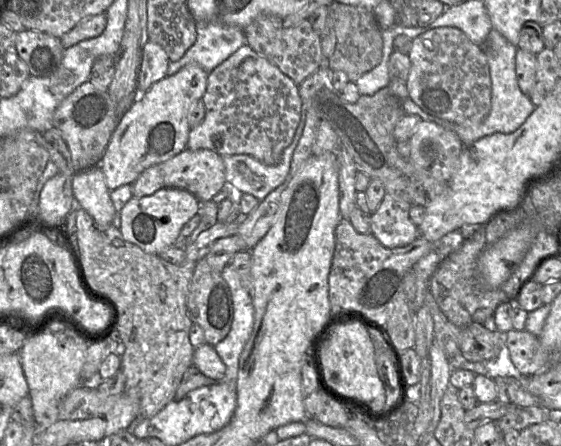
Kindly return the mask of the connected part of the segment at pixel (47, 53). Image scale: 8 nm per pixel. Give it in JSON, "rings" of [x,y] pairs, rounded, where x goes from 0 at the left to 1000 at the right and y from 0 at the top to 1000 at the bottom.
{"rings":[[[64,67],[30,72],[29,110],[55,170],[62,173],[93,168],[116,112],[105,83]]]}

